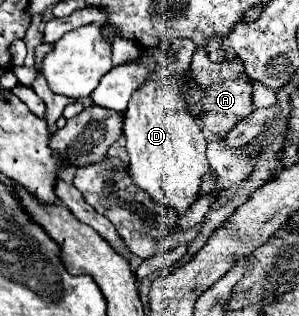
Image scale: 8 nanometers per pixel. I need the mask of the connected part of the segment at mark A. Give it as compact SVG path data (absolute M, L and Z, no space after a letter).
M197 48L193 54L193 62L191 62L191 70L193 70L193 78L197 82L197 86L203 90L205 98L203 98L203 112L199 114L199 120L203 122L203 126L213 132L213 134L227 134L231 132L239 120L247 118L255 108L253 108L253 84L245 74L245 64L241 64L239 58L233 60L225 60L225 62L211 62L207 56L205 48Z

